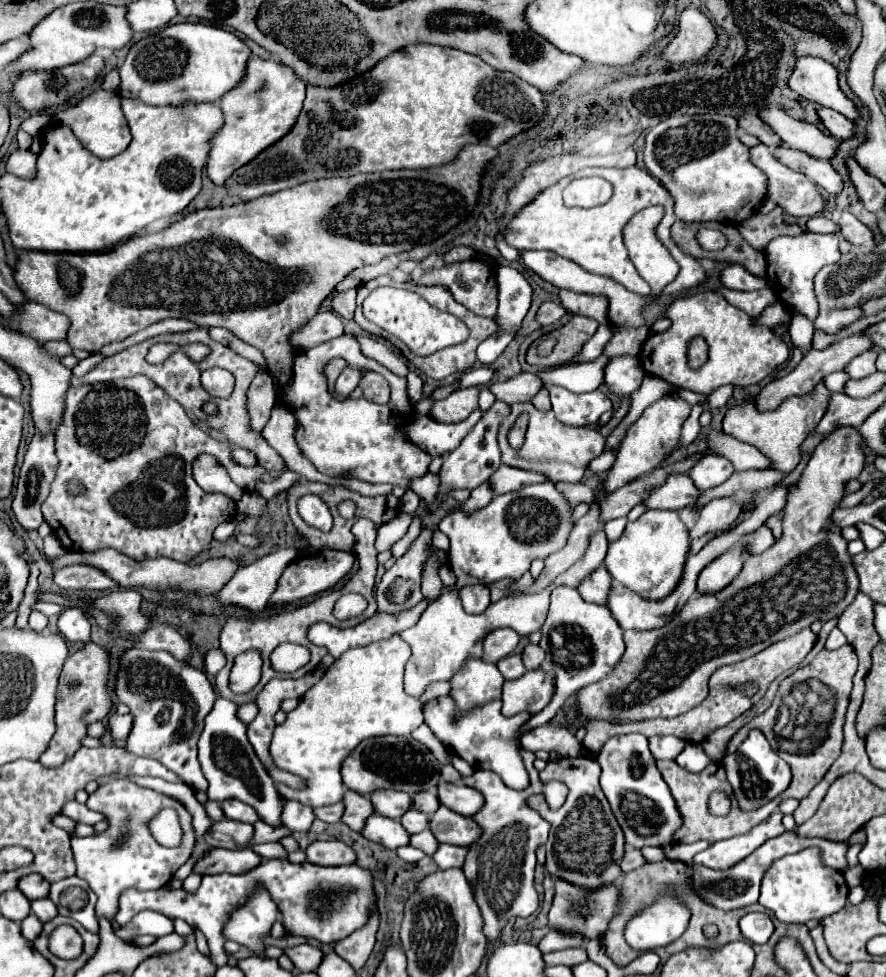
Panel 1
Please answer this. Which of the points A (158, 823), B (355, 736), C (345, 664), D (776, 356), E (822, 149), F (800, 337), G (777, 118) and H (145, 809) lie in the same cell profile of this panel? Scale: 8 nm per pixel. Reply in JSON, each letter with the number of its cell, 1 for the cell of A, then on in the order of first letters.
{"A":1,"B":2,"C":2,"D":3,"E":4,"F":5,"G":4,"H":6}

